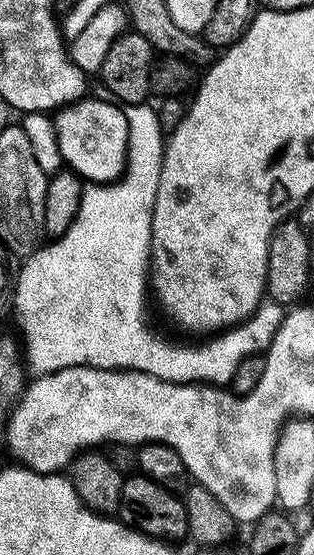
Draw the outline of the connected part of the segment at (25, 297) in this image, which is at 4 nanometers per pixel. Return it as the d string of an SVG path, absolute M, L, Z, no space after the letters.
M132 108L127 111L128 116L128 157L124 163L124 172L115 182L103 184L88 184L84 187L82 204L78 208L78 216L74 224L70 224L68 231L60 238L41 245L35 254L23 259L20 275L16 278L16 322L20 325L19 337L22 339L22 354L26 359L26 366L33 375L52 374L55 370L70 368L71 366L92 366L96 370L140 370L143 374L149 374L155 378L161 378L167 382L191 382L193 384L228 384L231 383L238 364L242 364L244 358L255 354L263 355L268 346L274 340L278 328L284 322L286 310L279 302L265 300L255 312L238 326L231 327L223 332L217 332L205 337L197 346L183 346L180 342L171 342L168 338L156 334L154 327L148 323L144 315L144 301L150 298L150 259L152 256L152 213L154 212L154 200L158 196L158 180L164 163L164 147L166 145L166 130L152 123L152 118L146 111Z

